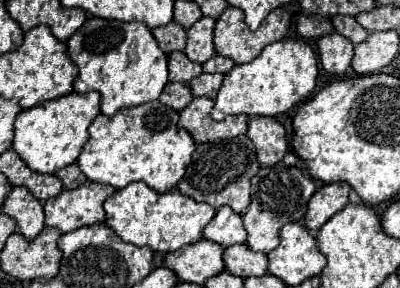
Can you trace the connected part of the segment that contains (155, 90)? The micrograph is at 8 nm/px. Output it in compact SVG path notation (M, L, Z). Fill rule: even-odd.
M88 17L86 23L66 41L66 47L68 57L78 67L74 91L98 91L100 111L104 115L114 115L124 107L154 101L160 97L164 85L168 83L168 59L156 45L150 29L140 21L122 23Z

